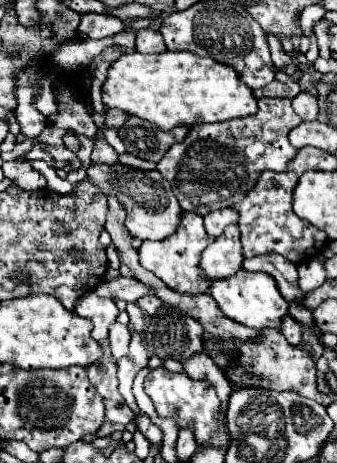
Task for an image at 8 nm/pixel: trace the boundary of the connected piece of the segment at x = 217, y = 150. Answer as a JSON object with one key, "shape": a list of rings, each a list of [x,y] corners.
{"shape":[[[261,98],[259,112],[249,118],[193,126],[181,144],[169,148],[157,170],[171,184],[185,212],[205,216],[213,210],[231,208],[245,198],[263,170],[287,170],[287,164],[297,154],[297,148],[291,146],[287,136],[301,122],[291,108],[291,100]]]}

